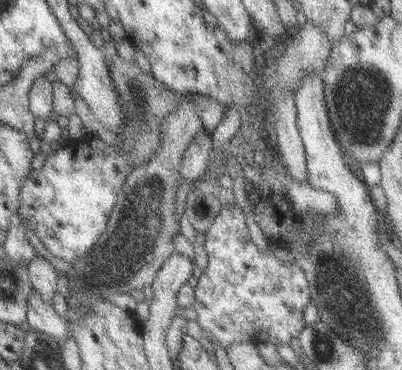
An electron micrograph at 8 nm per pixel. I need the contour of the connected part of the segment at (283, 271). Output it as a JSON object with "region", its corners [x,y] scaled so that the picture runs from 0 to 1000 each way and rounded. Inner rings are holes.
{"region":[[[592,557],[547,568],[507,632],[505,670],[517,714],[480,778],[485,816],[475,835],[488,841],[488,873],[560,946],[577,927],[721,932],[761,884],[754,841],[774,805],[751,724],[726,705],[704,711],[672,678],[642,676]]]}

